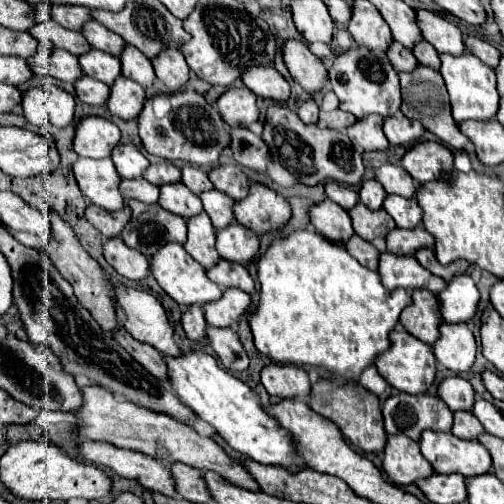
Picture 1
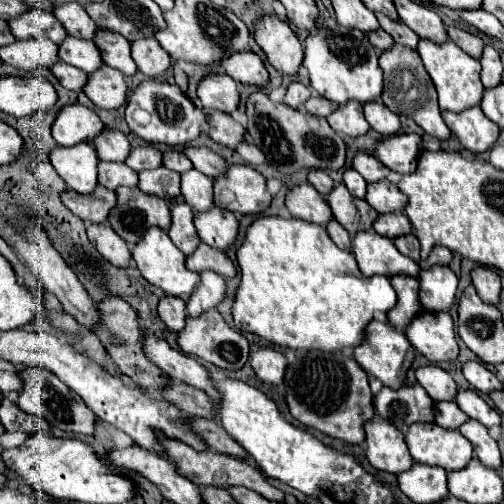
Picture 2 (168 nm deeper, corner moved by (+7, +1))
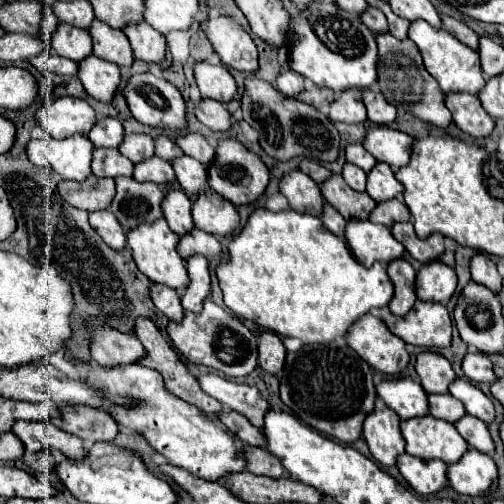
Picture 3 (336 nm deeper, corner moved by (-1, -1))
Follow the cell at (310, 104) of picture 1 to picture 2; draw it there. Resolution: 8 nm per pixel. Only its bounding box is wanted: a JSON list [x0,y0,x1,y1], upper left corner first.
[286,82,310,110]

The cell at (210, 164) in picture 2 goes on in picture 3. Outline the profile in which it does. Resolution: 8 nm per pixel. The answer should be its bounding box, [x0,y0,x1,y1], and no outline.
[176,132,216,166]

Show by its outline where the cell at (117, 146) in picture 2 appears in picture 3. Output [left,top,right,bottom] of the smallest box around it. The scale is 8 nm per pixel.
[88,116,124,148]

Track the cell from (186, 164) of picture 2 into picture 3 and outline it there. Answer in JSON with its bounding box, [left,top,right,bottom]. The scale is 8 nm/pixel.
[154,136,184,162]

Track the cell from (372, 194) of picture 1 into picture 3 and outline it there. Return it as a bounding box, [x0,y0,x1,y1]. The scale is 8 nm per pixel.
[342,162,366,192]

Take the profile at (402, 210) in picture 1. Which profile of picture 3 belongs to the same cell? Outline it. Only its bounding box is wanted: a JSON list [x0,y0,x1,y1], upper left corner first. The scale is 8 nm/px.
[366,162,402,202]

